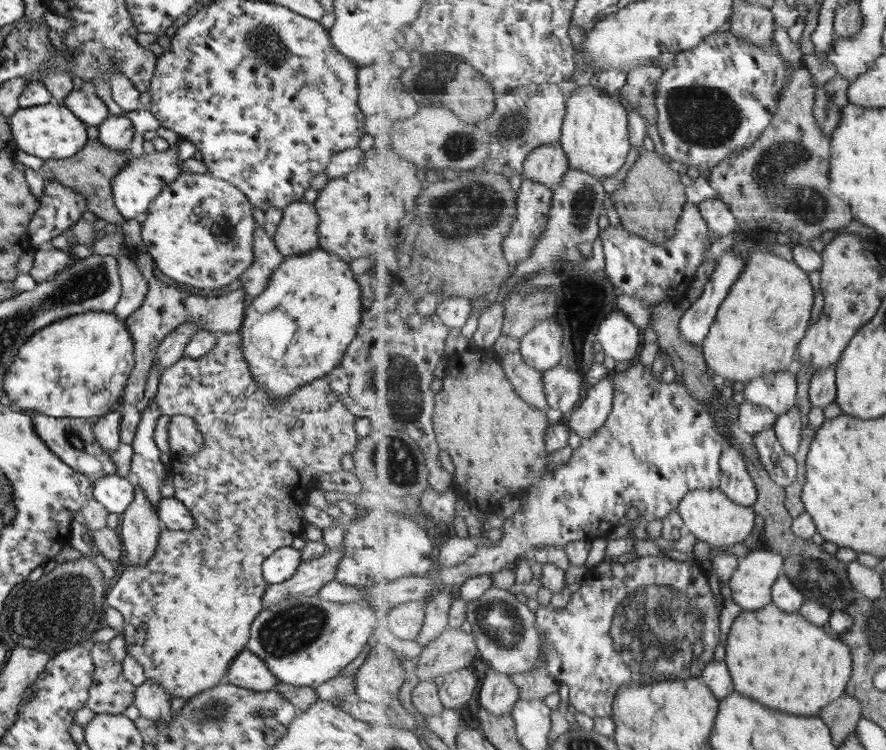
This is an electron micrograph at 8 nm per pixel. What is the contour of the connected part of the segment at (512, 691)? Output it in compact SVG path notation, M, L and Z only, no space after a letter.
M488 666L483 675L479 696L481 707L497 716L512 714L521 698L520 688L514 679Z

